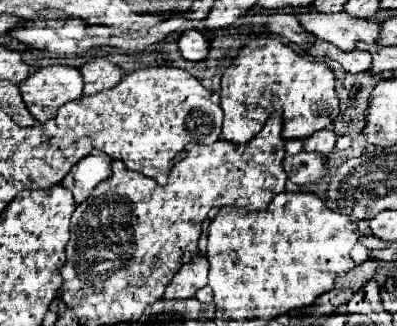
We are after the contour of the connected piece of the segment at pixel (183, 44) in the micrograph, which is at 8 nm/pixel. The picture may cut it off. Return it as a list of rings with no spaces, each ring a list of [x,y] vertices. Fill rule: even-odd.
[[[187,29],[181,33],[179,37],[179,49],[181,49],[181,55],[189,61],[201,61],[207,57],[207,49],[209,49],[209,43],[205,41],[205,37],[197,31],[197,29]]]

